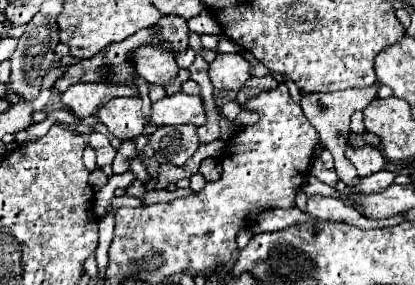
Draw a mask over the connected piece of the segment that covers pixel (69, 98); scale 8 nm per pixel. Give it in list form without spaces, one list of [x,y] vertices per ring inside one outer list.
[[[74,84],[62,94],[62,102],[78,118],[88,118],[118,96],[138,96],[138,89],[112,84]]]

